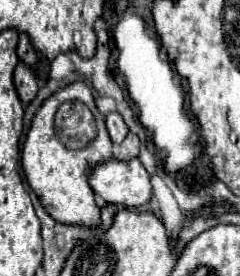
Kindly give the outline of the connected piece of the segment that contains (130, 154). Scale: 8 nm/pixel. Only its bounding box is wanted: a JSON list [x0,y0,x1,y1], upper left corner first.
[116,134,140,162]

